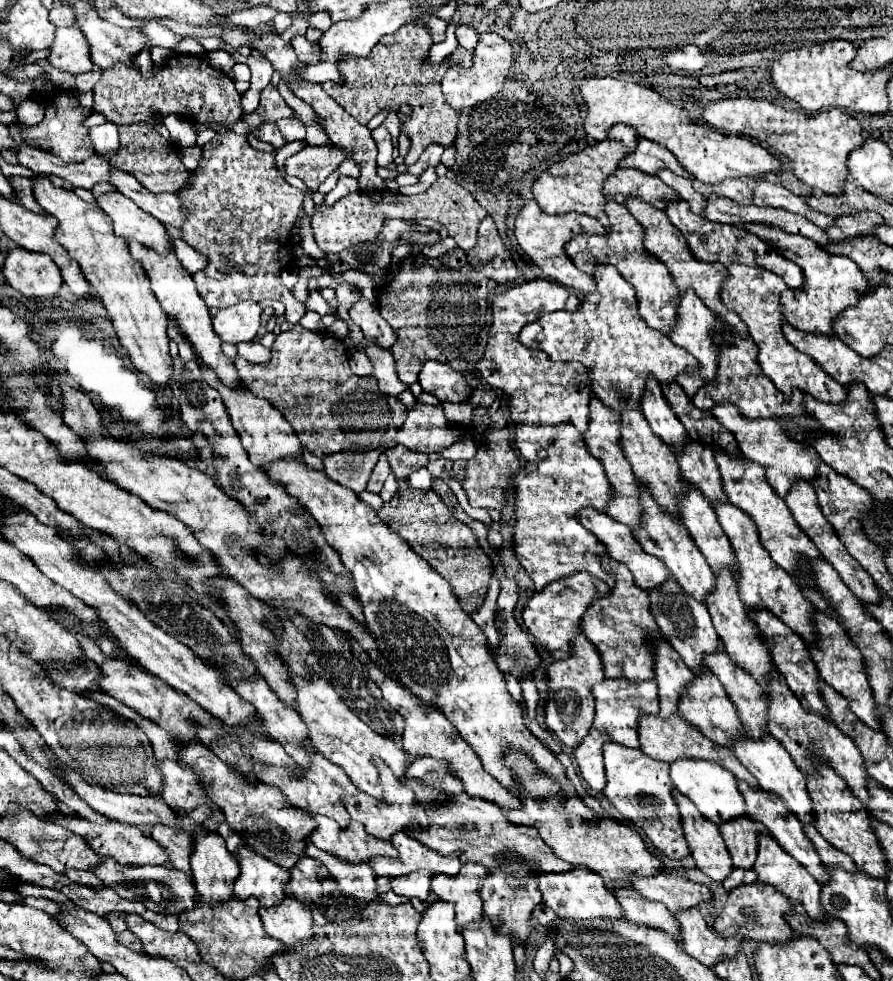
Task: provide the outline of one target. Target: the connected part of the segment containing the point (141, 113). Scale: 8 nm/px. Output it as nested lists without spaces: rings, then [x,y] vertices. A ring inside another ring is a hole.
[[[174,57],[166,61],[164,71],[154,73],[152,79],[144,79],[134,65],[116,63],[112,69],[102,71],[102,79],[94,85],[94,111],[106,115],[114,123],[152,121],[154,113],[176,113],[198,123],[230,123],[242,117],[240,93],[234,89],[234,81],[210,67],[202,57]]]

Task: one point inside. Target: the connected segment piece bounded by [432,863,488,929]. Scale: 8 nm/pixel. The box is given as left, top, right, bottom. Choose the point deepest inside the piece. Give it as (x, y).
(464, 891)

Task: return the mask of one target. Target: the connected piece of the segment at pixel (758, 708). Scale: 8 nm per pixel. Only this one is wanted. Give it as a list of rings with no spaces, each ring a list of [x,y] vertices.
[[[724,651],[708,655],[706,665],[712,669],[712,673],[720,679],[720,683],[728,691],[744,723],[746,735],[752,739],[760,739],[760,735],[766,735],[768,701],[766,691],[756,683],[756,679],[752,679],[752,675],[748,675],[744,669],[736,667],[736,663]]]

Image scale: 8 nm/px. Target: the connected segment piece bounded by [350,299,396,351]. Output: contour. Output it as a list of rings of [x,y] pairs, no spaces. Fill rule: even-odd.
[[[366,299],[358,301],[350,309],[350,319],[364,331],[364,337],[368,341],[376,343],[384,351],[390,351],[390,347],[396,343],[396,333],[382,319],[380,309],[376,307],[374,301],[366,301]]]

